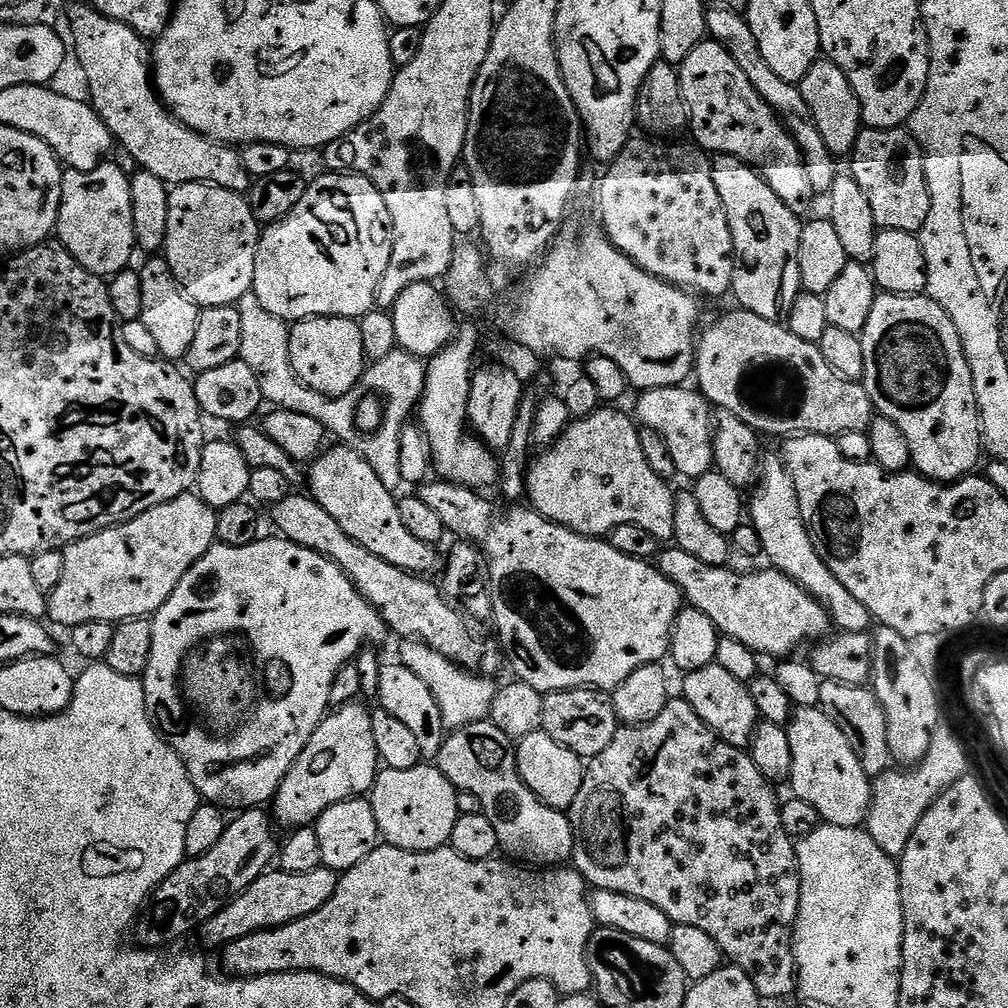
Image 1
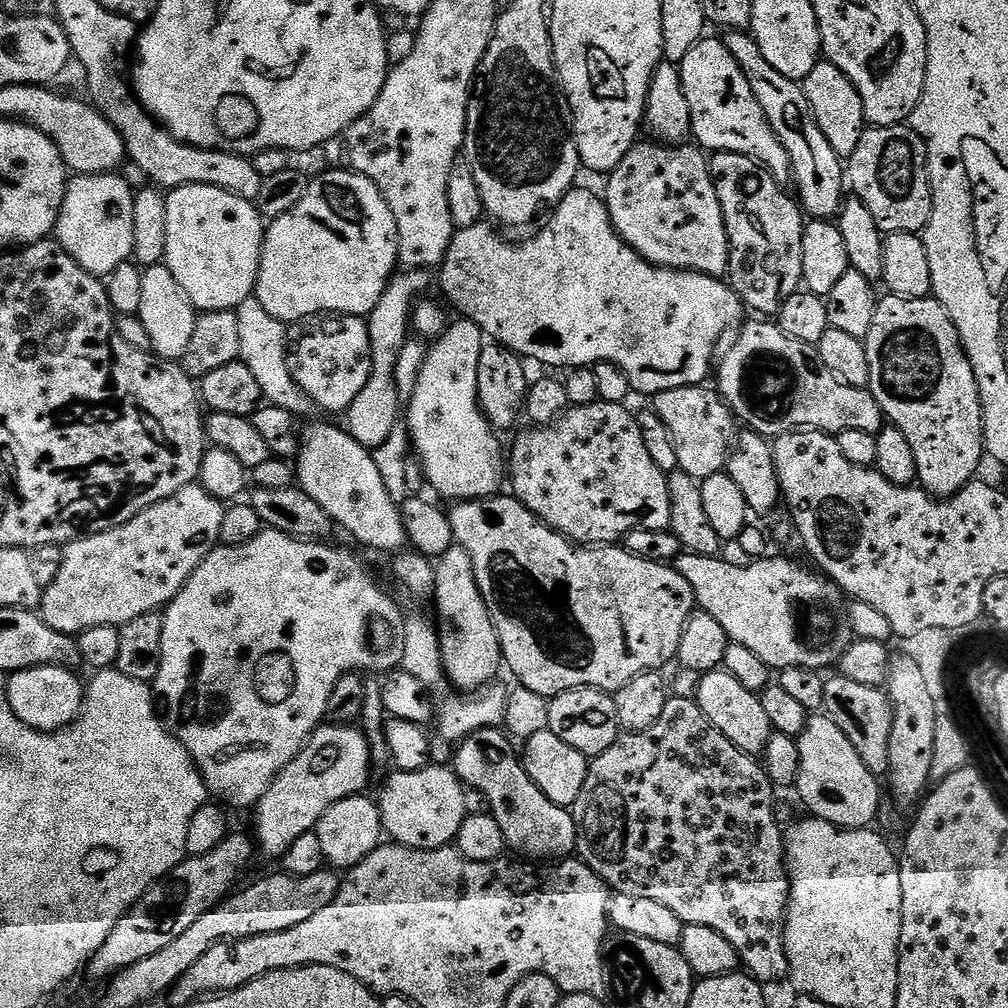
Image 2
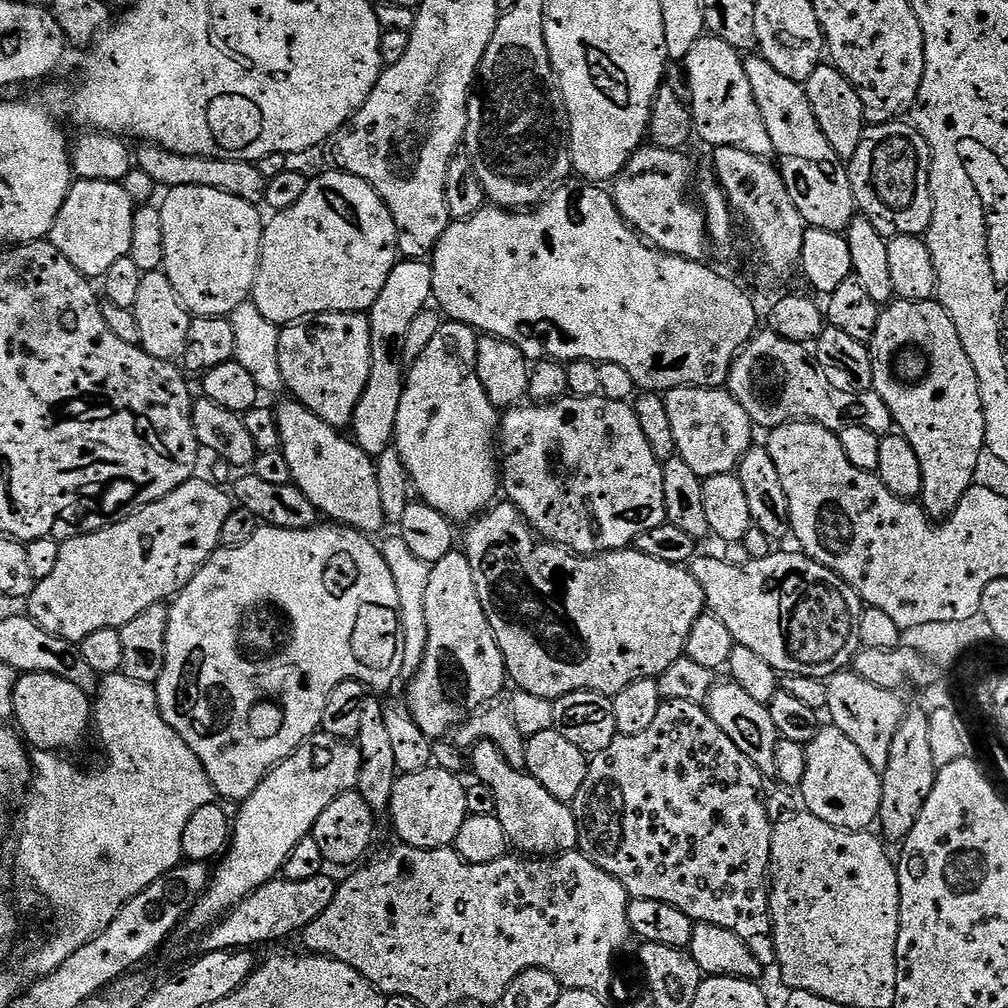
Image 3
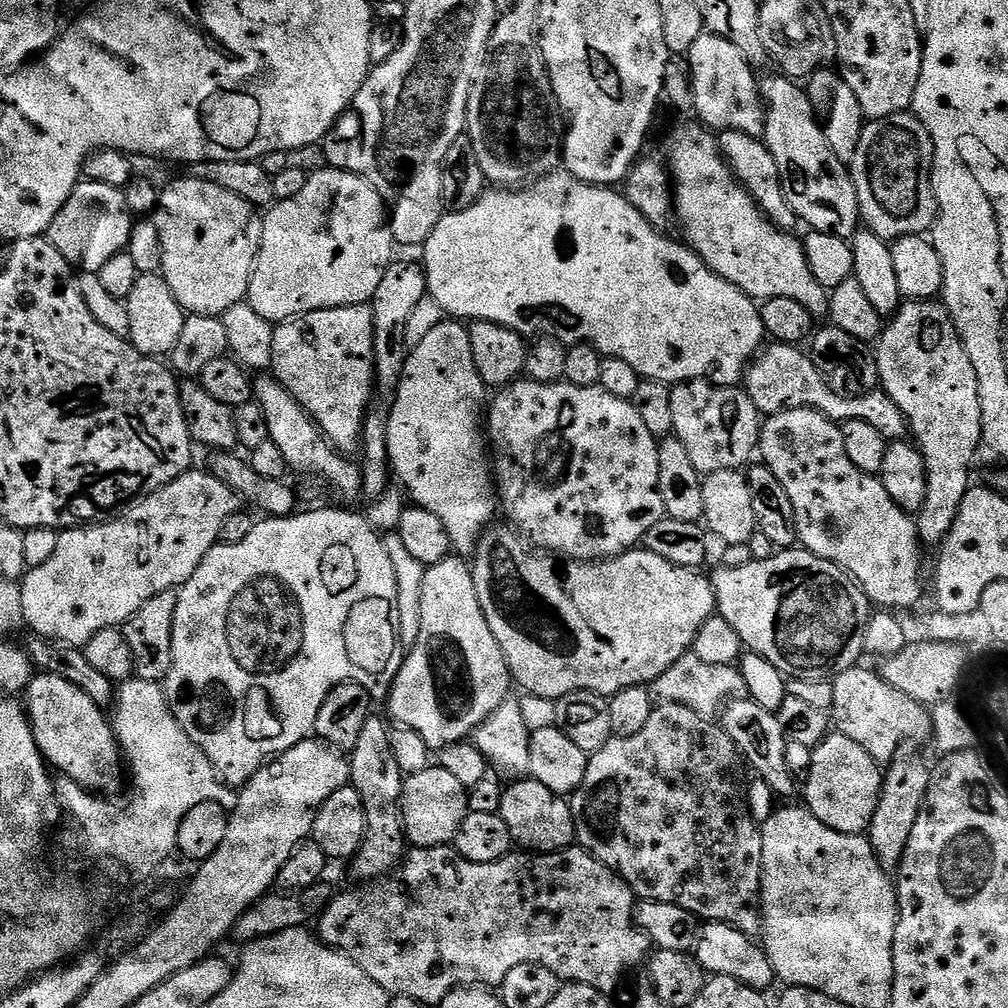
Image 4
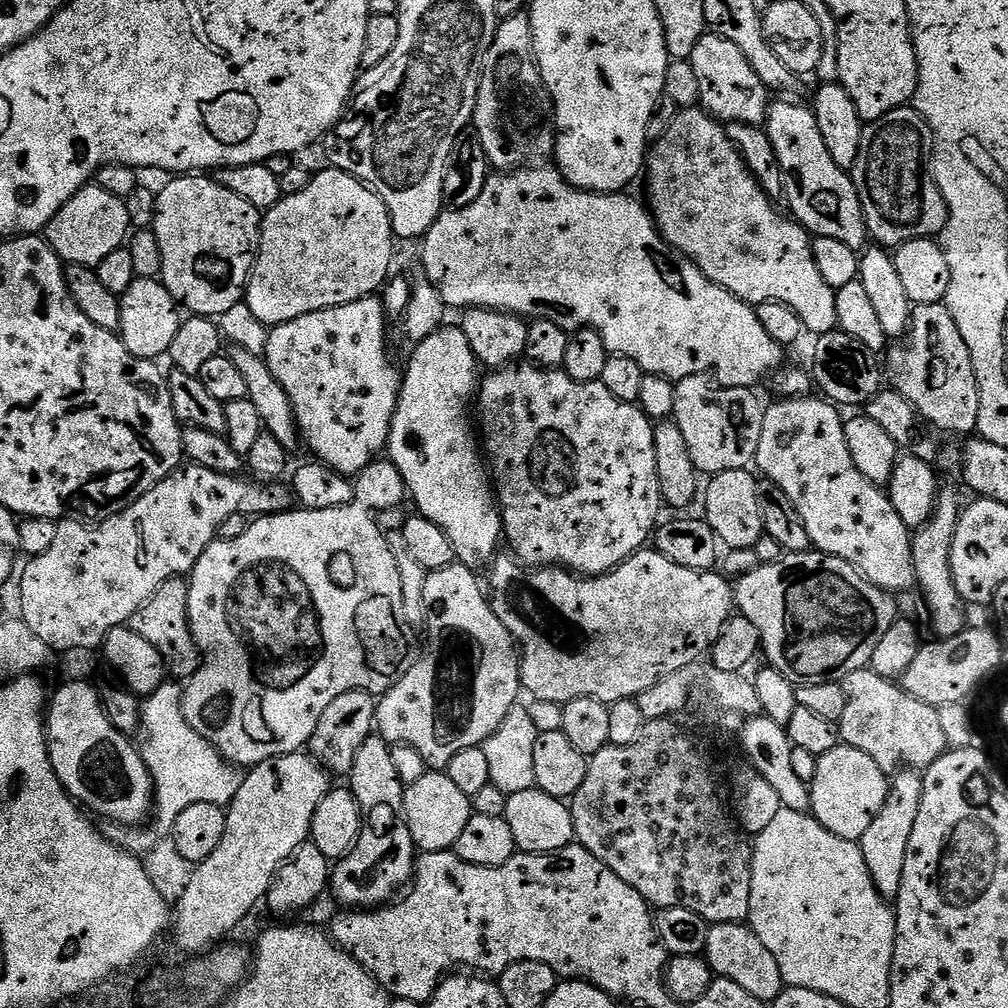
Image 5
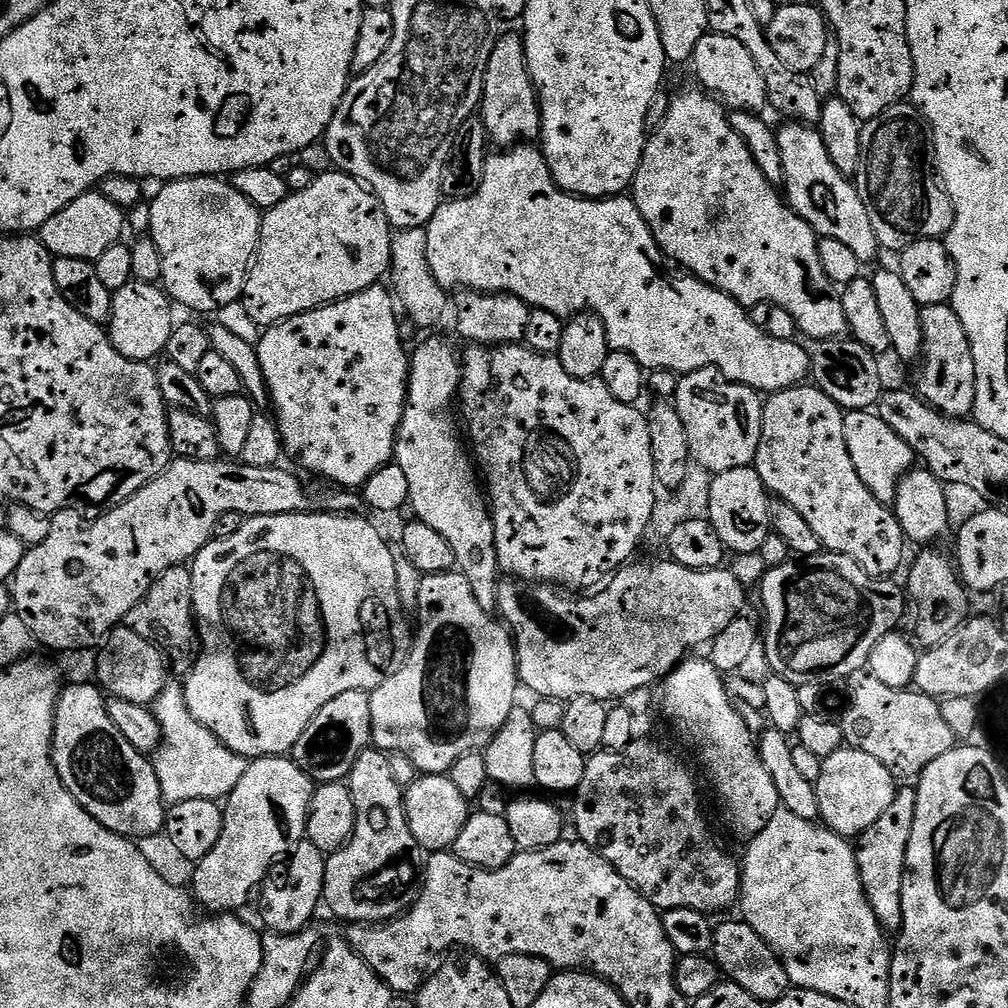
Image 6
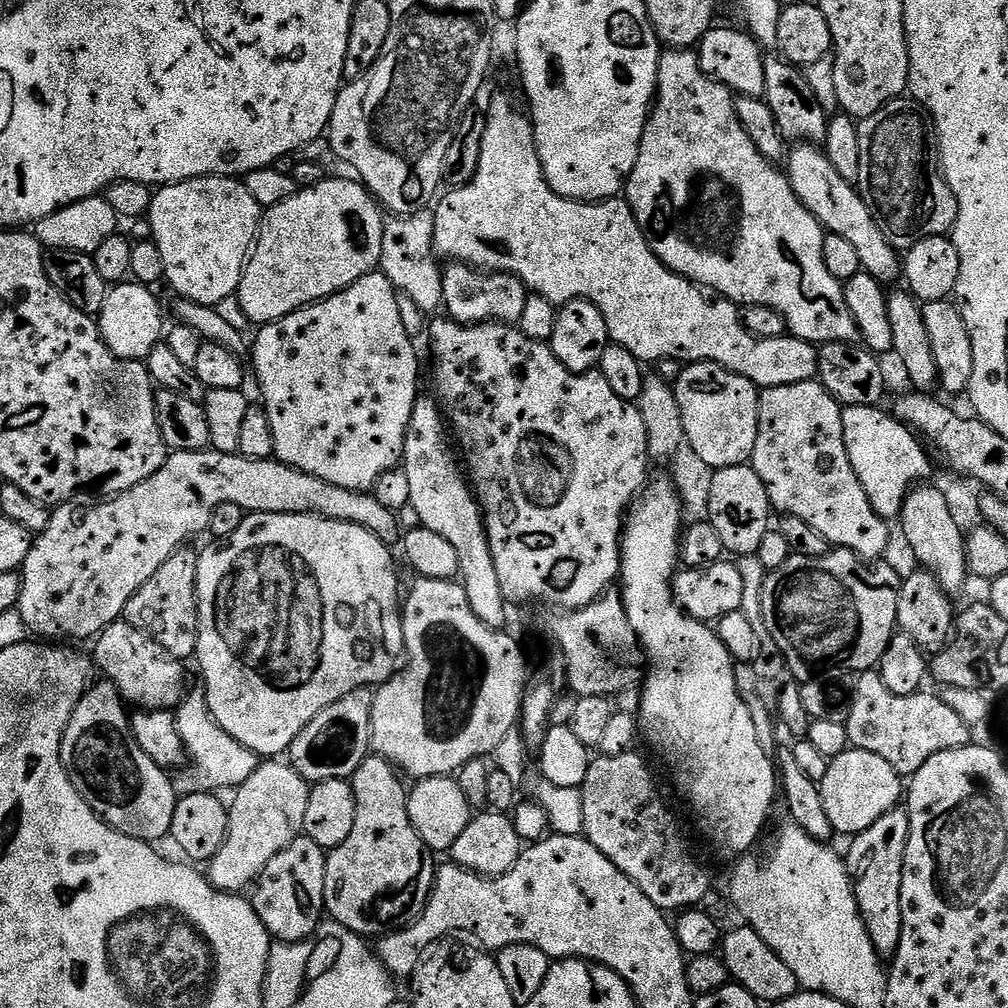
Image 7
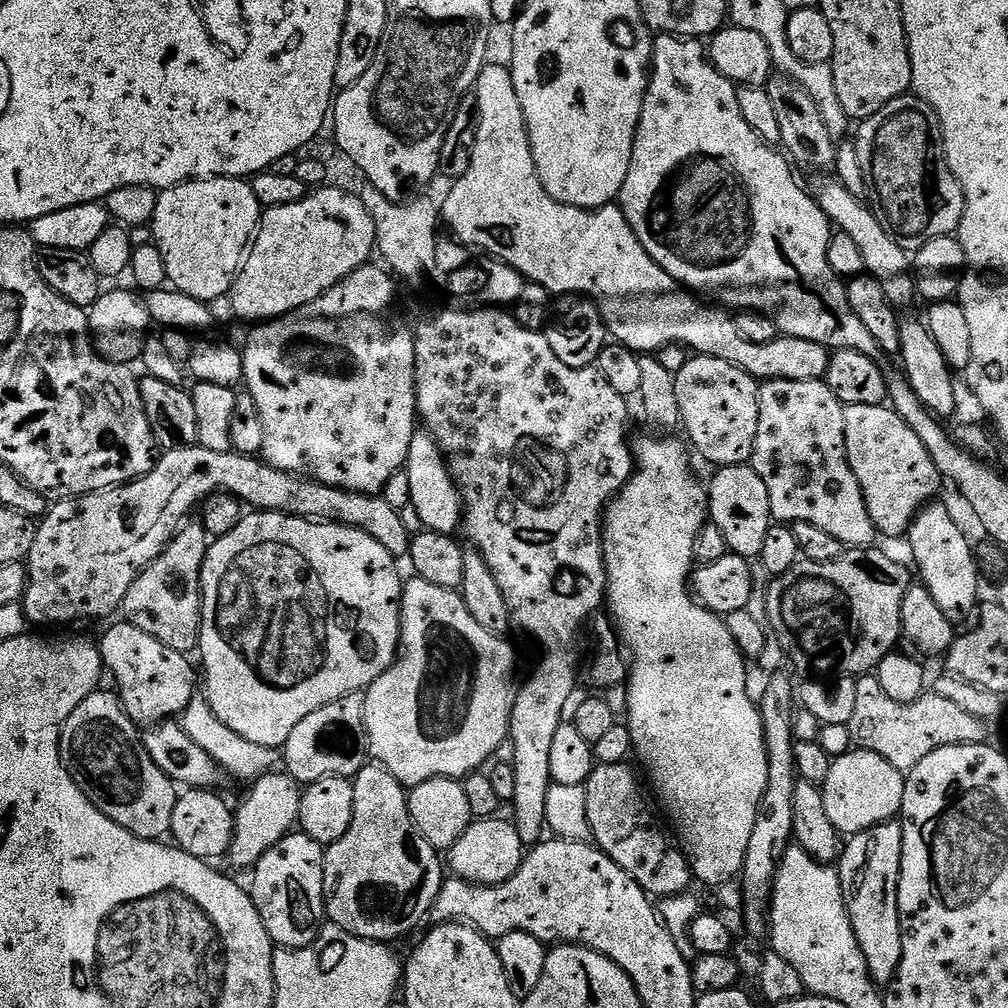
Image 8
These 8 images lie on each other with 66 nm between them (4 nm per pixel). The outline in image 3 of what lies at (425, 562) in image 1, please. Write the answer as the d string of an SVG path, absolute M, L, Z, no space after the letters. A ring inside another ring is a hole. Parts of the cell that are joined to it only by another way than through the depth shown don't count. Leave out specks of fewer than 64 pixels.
M285 398L280 405L275 405L274 411L280 435L279 451L290 466L292 483L314 502L317 513L365 534L373 534L385 527L382 494L376 477L378 468L373 457L366 455L341 429L322 422L318 414L306 410L306 406L296 400Z

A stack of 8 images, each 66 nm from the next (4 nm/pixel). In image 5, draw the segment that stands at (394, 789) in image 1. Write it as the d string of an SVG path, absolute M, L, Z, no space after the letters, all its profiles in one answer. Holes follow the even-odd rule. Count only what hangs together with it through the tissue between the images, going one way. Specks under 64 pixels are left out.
M428 770L418 782L405 787L404 817L410 826L417 849L425 852L446 852L455 849L458 837L466 822L473 816L472 801L454 782L450 782L447 771Z

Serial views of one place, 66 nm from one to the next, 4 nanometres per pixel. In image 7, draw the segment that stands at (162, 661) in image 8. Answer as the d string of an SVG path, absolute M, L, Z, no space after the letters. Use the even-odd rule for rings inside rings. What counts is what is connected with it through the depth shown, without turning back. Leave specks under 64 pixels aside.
M117 622L105 628L95 644L95 663L99 671L100 668L104 671L108 679L105 681L116 689L121 701L129 705L137 704L135 707L140 710L172 710L181 703L185 665L173 658L165 648L158 646L154 638L142 634L142 630L134 626Z

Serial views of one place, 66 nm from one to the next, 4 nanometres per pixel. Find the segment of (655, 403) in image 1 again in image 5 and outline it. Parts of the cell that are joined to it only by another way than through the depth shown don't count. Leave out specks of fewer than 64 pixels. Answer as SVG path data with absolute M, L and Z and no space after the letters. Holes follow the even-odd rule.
M711 375L691 376L675 385L673 394L674 406L671 419L682 430L686 437L686 447L690 449L697 473L715 474L726 470L748 468L756 459L758 438L762 438L762 422L764 421L765 405L760 404L757 393L751 388L727 388L716 383Z

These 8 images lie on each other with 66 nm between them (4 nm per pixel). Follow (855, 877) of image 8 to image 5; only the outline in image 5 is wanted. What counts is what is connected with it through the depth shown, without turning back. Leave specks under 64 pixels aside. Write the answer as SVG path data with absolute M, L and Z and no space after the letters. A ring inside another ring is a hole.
M905 770L895 773L888 785L882 810L878 810L874 822L870 822L866 834L862 834L858 842L878 894L889 902L895 901L902 886L902 870L906 870L906 846L910 842L910 833L914 831L914 822L918 818L918 806L922 806L923 789L924 777L919 771Z

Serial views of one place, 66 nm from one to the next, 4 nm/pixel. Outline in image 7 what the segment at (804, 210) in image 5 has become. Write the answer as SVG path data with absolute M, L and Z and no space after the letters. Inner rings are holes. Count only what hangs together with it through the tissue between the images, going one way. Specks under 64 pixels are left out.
M802 144L793 147L786 156L786 175L792 184L794 194L818 218L818 222L825 230L825 233L846 238L846 242L854 245L854 250L860 259L860 267L879 280L885 286L892 286L895 280L899 281L902 276L902 256L897 249L893 248L886 234L874 222L866 202L860 197L859 191L853 185L846 182L846 178L838 175L838 170L830 166L823 151L811 144Z

